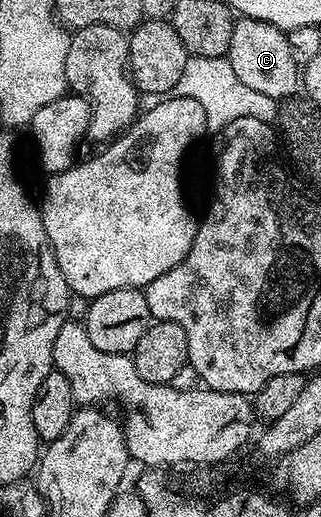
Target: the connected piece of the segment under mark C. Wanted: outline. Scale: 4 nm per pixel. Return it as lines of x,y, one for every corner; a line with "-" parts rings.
239,16
233,26
233,38
229,38
225,58
233,66
233,74
237,74
237,78
257,94
269,94
269,98
282,102
300,91
301,68
289,50
287,32
269,22

